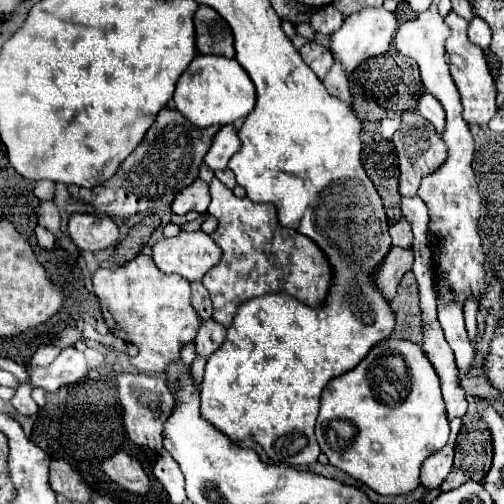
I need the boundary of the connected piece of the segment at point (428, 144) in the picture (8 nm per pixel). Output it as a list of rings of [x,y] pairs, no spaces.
[[[405,110],[401,112],[401,126],[399,130],[393,134],[393,146],[399,158],[399,192],[401,196],[415,196],[419,190],[419,182],[423,176],[435,172],[445,160],[447,160],[447,146],[445,142],[439,138],[439,134],[435,134],[435,128],[431,126],[431,122],[427,122],[423,116],[419,116],[413,110]]]

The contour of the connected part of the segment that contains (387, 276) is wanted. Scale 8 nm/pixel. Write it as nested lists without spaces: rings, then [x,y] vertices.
[[[391,248],[387,256],[383,258],[383,264],[377,268],[375,274],[375,288],[381,292],[383,298],[391,300],[395,296],[397,284],[403,278],[405,272],[409,272],[413,266],[413,252],[403,248]]]

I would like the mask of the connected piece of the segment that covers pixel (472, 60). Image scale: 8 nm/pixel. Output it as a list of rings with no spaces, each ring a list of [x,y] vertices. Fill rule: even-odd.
[[[449,12],[445,16],[445,22],[451,26],[453,34],[449,36],[449,40],[445,42],[447,48],[447,62],[451,68],[451,76],[453,82],[461,94],[461,104],[463,104],[463,120],[467,124],[477,124],[477,126],[485,126],[489,124],[489,120],[495,116],[497,106],[495,106],[495,96],[497,96],[497,88],[495,88],[495,80],[487,68],[485,62],[485,54],[479,46],[471,44],[467,40],[467,26],[469,22],[459,18],[455,12]]]

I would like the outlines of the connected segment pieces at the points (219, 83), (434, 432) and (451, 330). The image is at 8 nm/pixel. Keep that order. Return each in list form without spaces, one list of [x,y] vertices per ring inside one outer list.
[[[197,54],[189,68],[181,74],[173,102],[175,108],[197,128],[207,128],[211,124],[225,126],[245,118],[253,110],[255,86],[237,60]]]
[[[385,338],[347,374],[333,378],[323,394],[315,436],[329,464],[383,496],[397,496],[419,486],[421,464],[449,438],[439,378],[419,344]]]
[[[441,286],[439,296],[437,296],[437,312],[439,312],[439,322],[445,332],[445,340],[449,342],[455,360],[457,360],[457,370],[461,374],[467,374],[471,370],[475,352],[469,344],[465,322],[463,322],[463,310],[451,304],[451,294],[447,294],[447,286]]]

